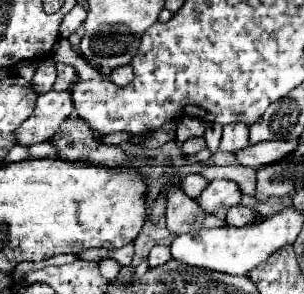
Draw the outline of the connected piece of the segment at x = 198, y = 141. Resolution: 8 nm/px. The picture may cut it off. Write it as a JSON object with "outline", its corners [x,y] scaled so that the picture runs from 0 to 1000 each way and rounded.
{"outline":[[[628,466],[628,473],[615,473],[615,480],[595,493],[595,507],[602,507],[609,527],[641,527],[641,520],[655,520],[668,500],[674,500],[668,466]]]}

